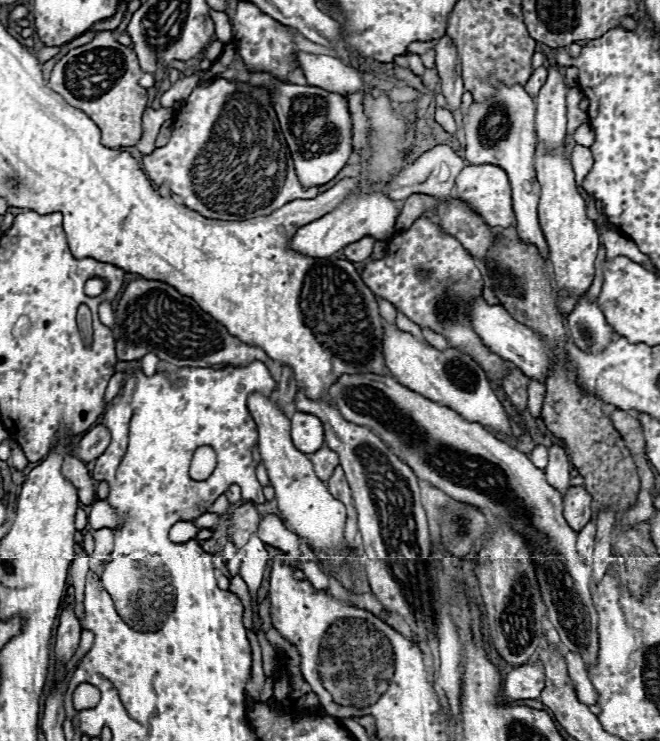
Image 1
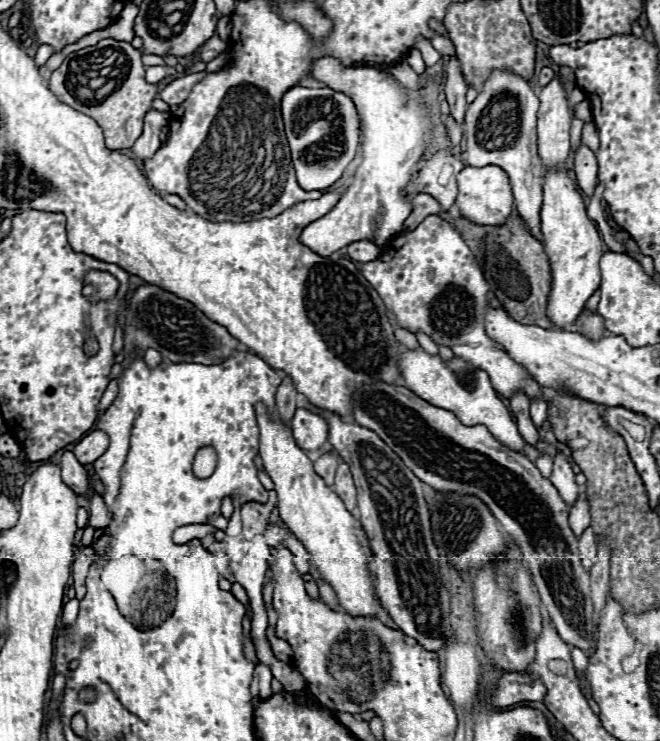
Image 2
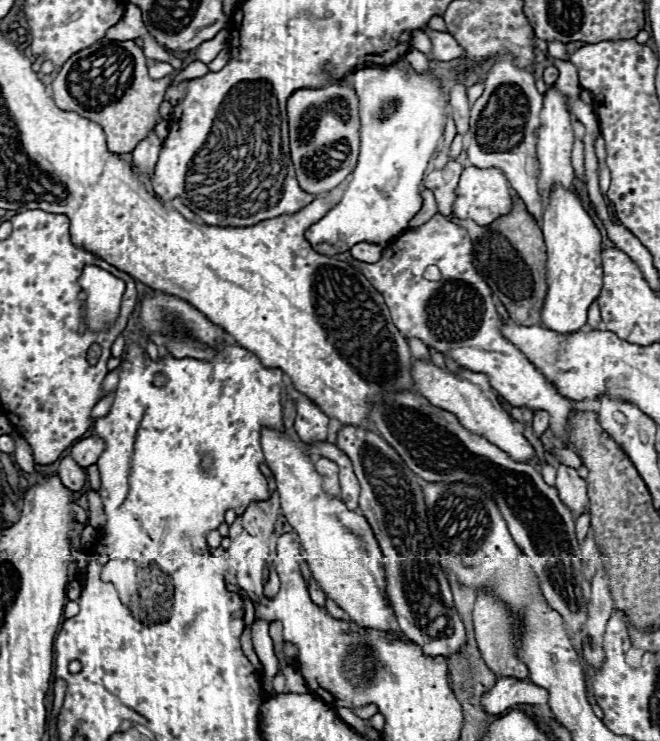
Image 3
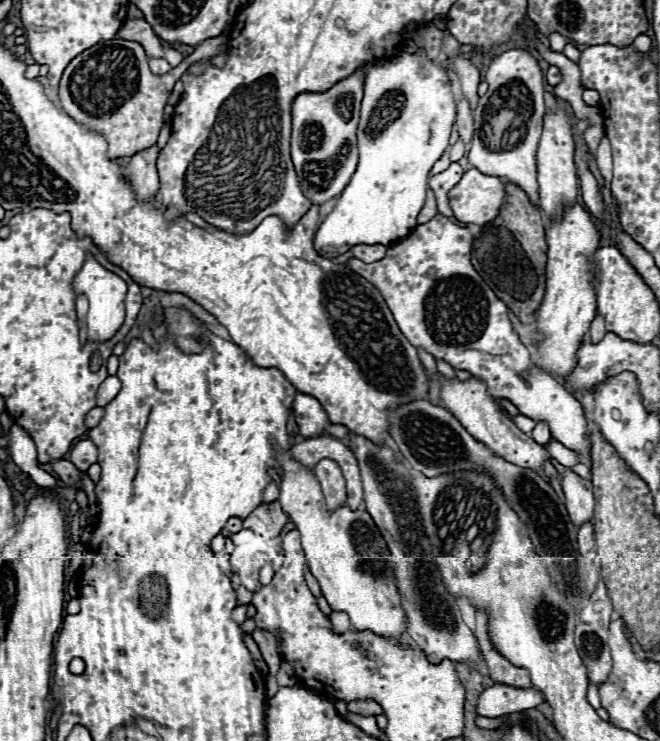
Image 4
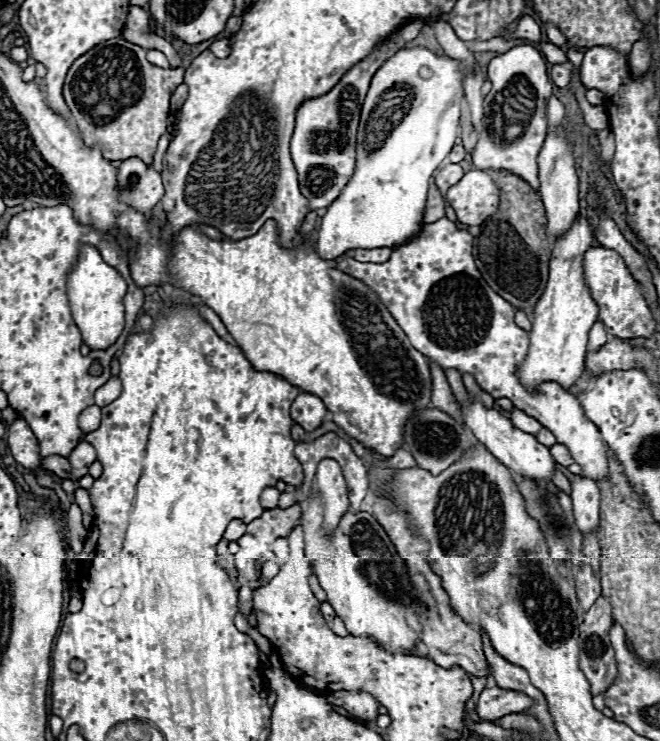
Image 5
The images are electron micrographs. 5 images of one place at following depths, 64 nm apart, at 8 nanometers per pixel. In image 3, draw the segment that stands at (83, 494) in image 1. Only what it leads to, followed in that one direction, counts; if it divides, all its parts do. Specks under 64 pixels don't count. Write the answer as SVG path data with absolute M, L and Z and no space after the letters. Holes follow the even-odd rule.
M64 456L60 460L58 476L60 476L62 484L66 488L70 488L72 492L80 492L84 488L84 484L86 484L86 470L82 466L78 466L70 456Z

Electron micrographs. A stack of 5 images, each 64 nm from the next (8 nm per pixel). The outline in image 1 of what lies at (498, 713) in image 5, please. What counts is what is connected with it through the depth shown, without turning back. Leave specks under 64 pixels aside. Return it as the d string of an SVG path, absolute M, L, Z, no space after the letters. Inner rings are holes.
M526 662L516 666L504 680L502 698L508 700L536 700L544 690L544 670L540 662Z

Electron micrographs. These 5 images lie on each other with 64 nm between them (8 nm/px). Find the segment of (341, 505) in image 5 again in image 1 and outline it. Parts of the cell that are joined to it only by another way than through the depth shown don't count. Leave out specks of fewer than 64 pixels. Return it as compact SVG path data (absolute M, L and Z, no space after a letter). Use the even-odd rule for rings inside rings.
M322 446L320 450L316 450L310 460L312 460L312 464L314 464L314 472L316 472L318 478L322 478L324 482L330 478L332 470L338 466L338 456L336 456L336 452L332 452L332 450L326 448L326 446Z

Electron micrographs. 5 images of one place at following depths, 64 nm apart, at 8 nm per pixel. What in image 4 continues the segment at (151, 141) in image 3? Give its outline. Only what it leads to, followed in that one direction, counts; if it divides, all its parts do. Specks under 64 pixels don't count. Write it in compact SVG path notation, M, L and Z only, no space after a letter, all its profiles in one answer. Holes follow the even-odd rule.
M150 146L132 156L126 164L124 174L132 182L140 200L154 200L158 194L158 172L156 172L158 146Z

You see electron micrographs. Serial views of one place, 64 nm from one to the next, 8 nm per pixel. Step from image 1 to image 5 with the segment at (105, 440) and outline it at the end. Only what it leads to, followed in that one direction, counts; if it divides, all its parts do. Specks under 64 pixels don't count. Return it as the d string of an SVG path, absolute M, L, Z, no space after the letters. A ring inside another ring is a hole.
M80 442L80 444L72 450L72 454L68 456L68 460L70 460L70 464L72 464L72 476L74 476L74 480L78 480L78 478L82 478L84 474L88 474L90 464L96 462L96 450L94 450L94 446L90 446L88 442Z

